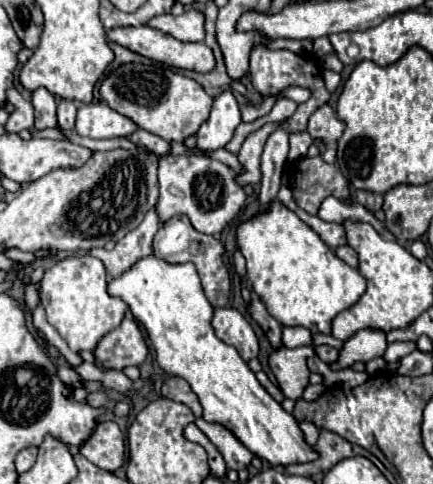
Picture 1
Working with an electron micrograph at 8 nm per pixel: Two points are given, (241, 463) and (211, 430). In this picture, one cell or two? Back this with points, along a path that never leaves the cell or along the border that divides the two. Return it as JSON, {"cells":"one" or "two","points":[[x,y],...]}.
{"cells":"one","points":[[240,453]]}

